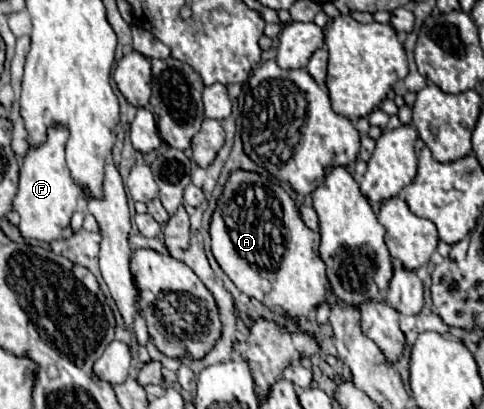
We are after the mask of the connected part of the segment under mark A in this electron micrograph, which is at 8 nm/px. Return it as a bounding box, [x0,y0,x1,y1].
[211,170,327,320]

